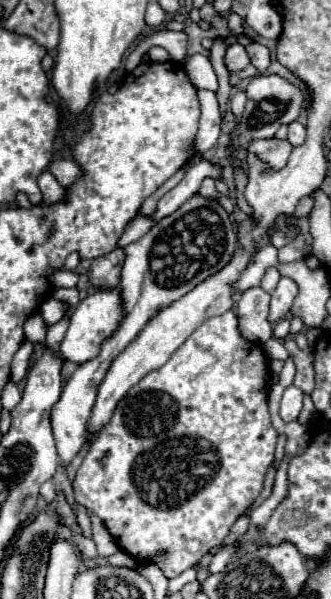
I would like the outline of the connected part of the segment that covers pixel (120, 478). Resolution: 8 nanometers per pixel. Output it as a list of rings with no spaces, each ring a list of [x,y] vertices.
[[[227,311],[223,315],[211,317],[205,321],[189,339],[173,353],[173,357],[157,371],[151,371],[147,377],[143,377],[135,387],[129,389],[127,397],[123,397],[117,403],[117,409],[113,417],[109,419],[107,425],[103,425],[97,433],[97,439],[91,443],[91,449],[79,467],[75,481],[73,481],[73,491],[75,491],[75,501],[85,505],[89,511],[93,511],[107,527],[111,537],[117,541],[119,547],[123,547],[125,553],[129,553],[137,563],[151,561],[155,563],[167,579],[177,577],[185,569],[193,567],[205,555],[211,547],[217,547],[223,543],[223,539],[229,535],[231,525],[237,521],[237,517],[253,505],[253,501],[261,495],[263,483],[265,483],[265,473],[273,463],[273,453],[277,445],[277,431],[271,425],[271,415],[267,409],[267,393],[269,393],[269,361],[263,355],[261,345],[253,341],[245,341],[237,327],[237,315],[233,311]]]

